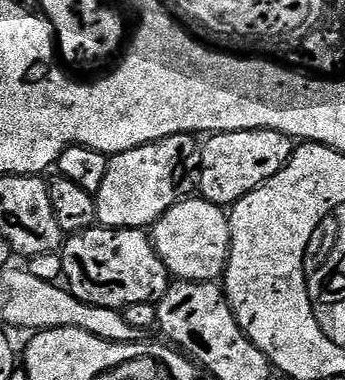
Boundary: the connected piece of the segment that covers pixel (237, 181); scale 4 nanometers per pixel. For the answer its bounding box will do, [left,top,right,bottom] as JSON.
[200,129,294,207]

